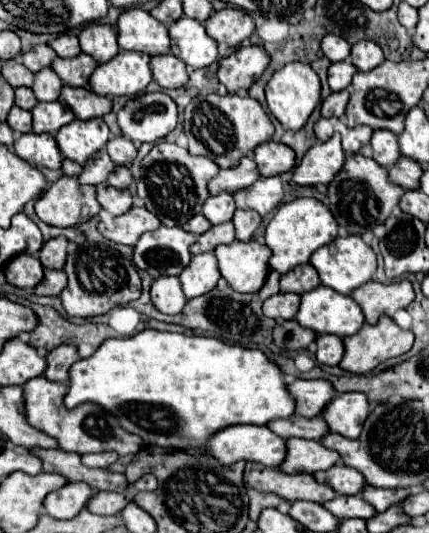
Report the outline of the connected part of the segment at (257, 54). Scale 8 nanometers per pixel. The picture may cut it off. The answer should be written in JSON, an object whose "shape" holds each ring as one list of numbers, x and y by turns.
{"shape":[[240,47,236,53,220,61,218,81,228,89,228,93,238,93,240,89,248,89,262,75,268,63,270,57,264,47]]}

